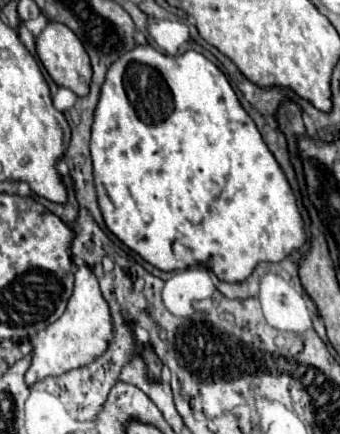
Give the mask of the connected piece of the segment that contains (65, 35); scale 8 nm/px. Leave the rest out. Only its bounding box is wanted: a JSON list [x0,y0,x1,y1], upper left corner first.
[35,21,93,95]

